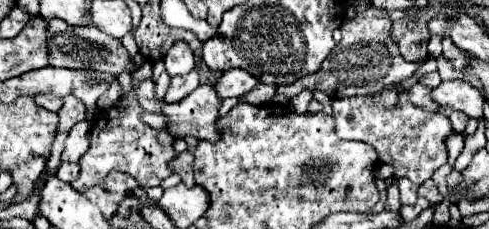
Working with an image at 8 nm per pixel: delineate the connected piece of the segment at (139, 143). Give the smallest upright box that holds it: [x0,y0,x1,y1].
[71,61,177,193]

